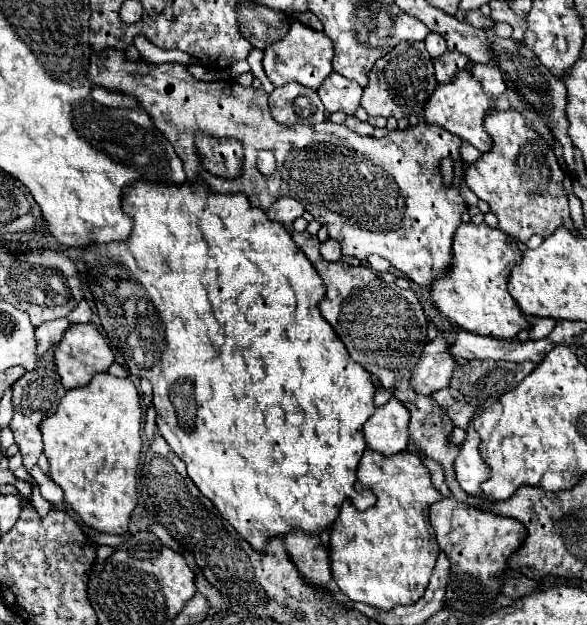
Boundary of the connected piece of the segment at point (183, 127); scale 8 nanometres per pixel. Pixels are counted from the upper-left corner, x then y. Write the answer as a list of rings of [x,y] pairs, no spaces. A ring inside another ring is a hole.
[[[117,49],[95,53],[95,61],[87,75],[89,81],[139,99],[141,107],[155,121],[155,127],[163,131],[181,157],[187,183],[203,181],[211,193],[243,193],[251,207],[263,211],[281,197],[299,199],[305,211],[329,229],[329,237],[341,243],[343,255],[357,257],[359,261],[367,261],[373,253],[381,255],[397,271],[425,289],[447,275],[451,267],[453,235],[467,209],[459,193],[459,149],[463,141],[457,135],[425,123],[409,127],[407,131],[391,131],[383,139],[357,135],[345,125],[335,125],[331,121],[283,127],[271,117],[267,93],[263,89],[255,91],[233,79],[203,83],[193,79],[183,65],[129,63],[123,51]],[[197,131],[205,131],[213,137],[233,137],[243,143],[245,165],[239,179],[225,181],[209,175],[201,167],[193,143]],[[261,149],[271,149],[277,157],[277,171],[269,179],[255,167],[257,151]],[[445,157],[455,161],[451,187],[443,185],[439,173],[439,163]]]

